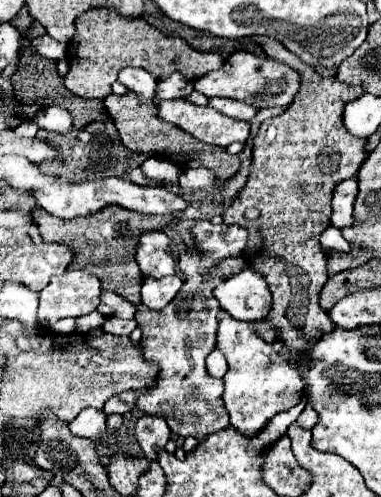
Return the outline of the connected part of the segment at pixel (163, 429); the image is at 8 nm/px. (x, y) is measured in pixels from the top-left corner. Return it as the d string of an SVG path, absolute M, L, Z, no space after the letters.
M143 415L135 423L135 439L139 441L147 459L155 459L155 451L163 449L165 443L171 439L171 429L163 417Z

